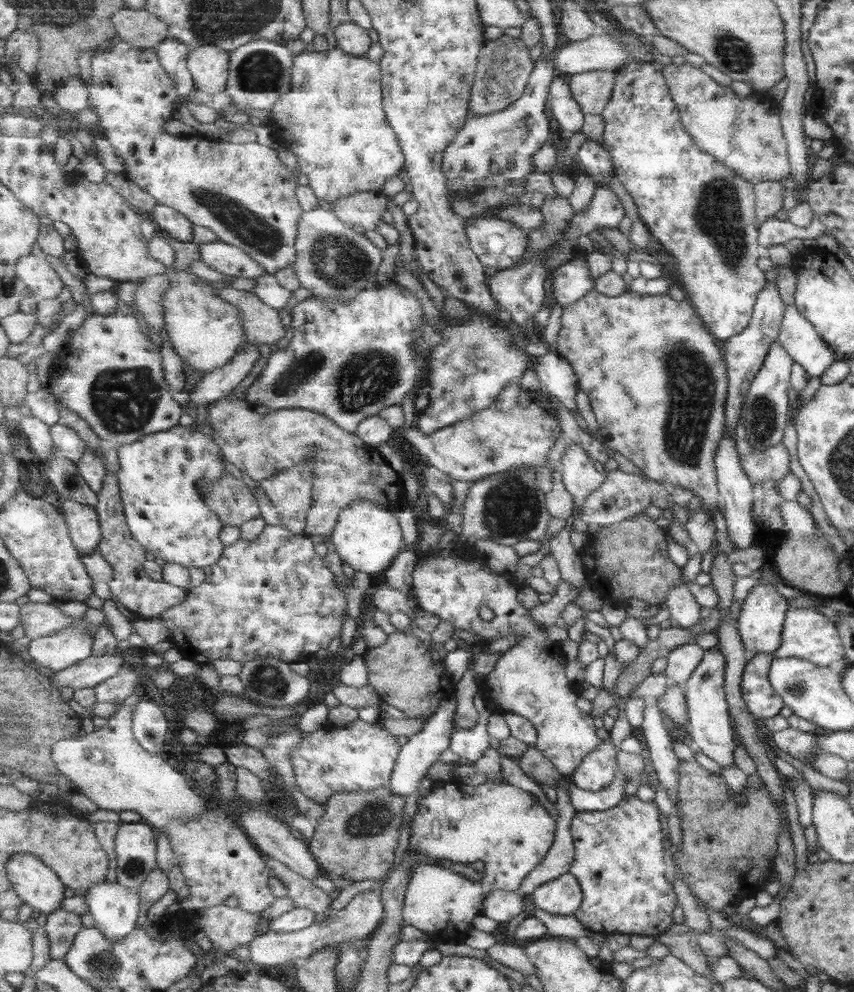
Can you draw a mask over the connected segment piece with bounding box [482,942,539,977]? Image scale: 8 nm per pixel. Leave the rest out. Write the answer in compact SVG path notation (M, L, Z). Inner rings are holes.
M501 942L488 948L482 953L482 956L489 956L496 965L504 965L513 969L523 976L535 975L539 976L539 969L535 967L534 960L527 956L524 947L515 945L512 942Z

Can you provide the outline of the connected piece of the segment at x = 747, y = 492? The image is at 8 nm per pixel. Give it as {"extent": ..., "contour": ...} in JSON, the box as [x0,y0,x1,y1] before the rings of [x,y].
{"extent":[714,430,758,549],"contour":[[[733,430],[724,432],[723,440],[719,440],[714,456],[714,465],[717,472],[717,488],[719,490],[720,504],[723,505],[727,536],[734,542],[737,549],[750,546],[758,538],[757,524],[751,518],[751,500],[753,500],[751,483],[739,464],[739,455],[735,450]]]}

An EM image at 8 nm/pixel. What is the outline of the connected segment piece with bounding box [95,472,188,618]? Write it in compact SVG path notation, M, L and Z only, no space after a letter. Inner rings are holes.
M106 472L104 487L98 494L96 511L100 518L102 539L98 546L113 567L112 579L108 582L111 598L128 614L140 618L159 617L166 610L176 607L187 598L187 588L167 584L164 580L152 579L145 570L147 549L133 536L122 503L118 475Z

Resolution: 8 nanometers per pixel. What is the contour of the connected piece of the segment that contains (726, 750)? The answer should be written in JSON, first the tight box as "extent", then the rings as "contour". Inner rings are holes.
{"extent":[682,643,735,770],"contour":[[[718,643],[713,649],[703,651],[700,663],[695,667],[695,672],[686,681],[682,688],[686,690],[687,705],[690,706],[691,726],[689,727],[692,747],[713,760],[721,770],[735,765],[733,732],[727,714],[727,704],[723,700],[723,652]]]}

